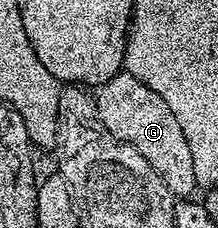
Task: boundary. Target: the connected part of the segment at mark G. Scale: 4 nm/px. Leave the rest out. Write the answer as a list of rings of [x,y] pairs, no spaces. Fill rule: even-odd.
[[[118,72],[114,79],[99,86],[94,93],[96,99],[96,117],[122,143],[134,147],[154,171],[166,183],[166,187],[176,199],[188,199],[197,192],[196,176],[194,175],[194,159],[190,155],[190,146],[186,143],[186,135],[182,135],[182,127],[178,119],[166,107],[162,95],[158,91],[150,91],[146,83],[134,79],[134,75]]]

